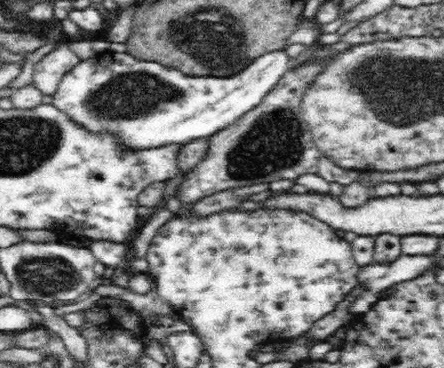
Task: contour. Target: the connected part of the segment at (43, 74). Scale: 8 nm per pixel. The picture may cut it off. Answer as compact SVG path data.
M61 41L55 50L34 64L33 86L39 88L45 95L54 96L63 76L81 61L81 58L69 47L68 42Z

